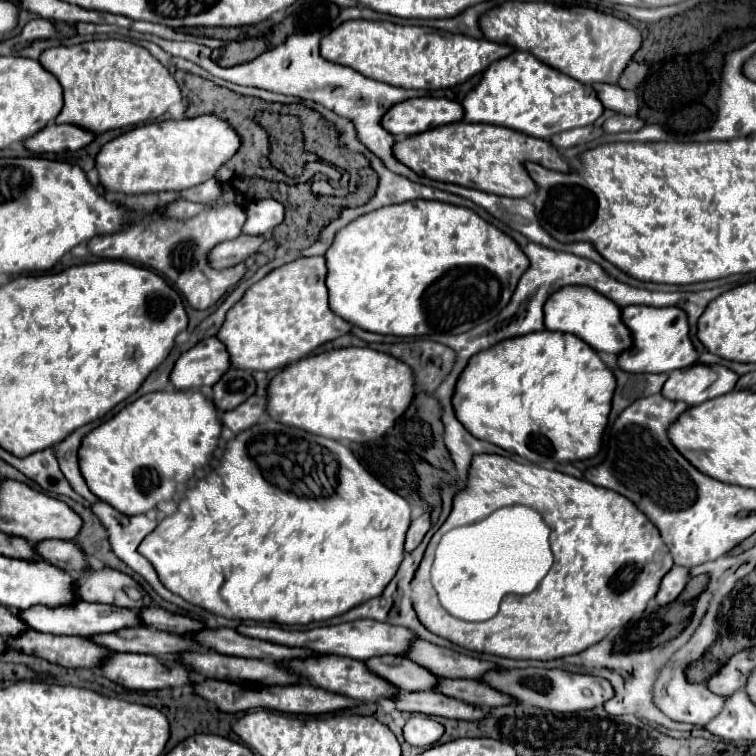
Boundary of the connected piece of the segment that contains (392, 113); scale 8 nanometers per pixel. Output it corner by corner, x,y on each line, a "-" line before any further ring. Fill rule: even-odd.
409,98
391,106
383,118
381,126
393,136
411,136
425,132
435,126
459,122
463,118
463,108
455,100
447,98

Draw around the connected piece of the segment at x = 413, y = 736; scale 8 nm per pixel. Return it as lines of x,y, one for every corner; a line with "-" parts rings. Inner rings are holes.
417,714
411,716
403,728
403,736
411,746
433,746
445,734
445,726
435,718

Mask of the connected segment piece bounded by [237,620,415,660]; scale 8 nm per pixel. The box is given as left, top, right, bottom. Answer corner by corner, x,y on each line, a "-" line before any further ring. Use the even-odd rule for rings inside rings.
355,620
355,622
343,622
335,626
319,626
311,630
285,630
277,626
245,626
241,624
239,634
251,636
257,640
267,640
273,644
289,646
289,648
305,648
317,654
337,654
337,656
347,656
355,660
367,660
373,656
383,656
383,654
401,654
409,648
409,642
415,640
415,636
401,626
391,626
375,620

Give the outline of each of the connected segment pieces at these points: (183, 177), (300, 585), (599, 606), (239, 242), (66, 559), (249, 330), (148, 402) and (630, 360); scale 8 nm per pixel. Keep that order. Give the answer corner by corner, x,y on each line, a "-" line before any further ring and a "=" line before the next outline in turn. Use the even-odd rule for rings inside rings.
217,116
165,120
137,126
107,142
95,158
95,168
99,172
99,184
107,192
181,192
211,180
239,150
239,144
237,132
=
265,420
227,442
221,466
187,490
177,512
143,538
139,554
151,562
167,590
211,614
231,620
309,624
379,596
403,560
409,524
407,500
373,478
349,448
337,440
=
477,454
469,468
467,486
455,494
453,510
449,518
431,538
425,556
411,580
413,608
417,612
419,622
429,632
443,636
449,642
467,650
487,652
505,658
527,658
527,660
555,660
567,654
583,652
585,648
603,640
617,626
626,626
631,620
639,618
649,600
655,596
661,578
673,566
673,558
657,558
659,552
665,550
665,544
655,526
653,526
653,536
647,536
647,522
649,522
647,516
643,516
641,510
631,500
615,494
613,490
593,486
587,480
579,480
557,470
547,470
537,464
519,464
511,458
497,456
497,454
-
511,504
523,504
537,510
547,522
547,526
551,528
551,550
555,554
555,562
549,574
541,580
541,584
531,594
503,598
499,612
485,622
465,622
447,614
447,610
443,610
443,606
439,604
435,588
431,586
433,552
441,536
451,528
485,520
495,510
=
239,236
233,240
221,242
209,252
207,262
215,270
235,266
243,262
247,256
253,256
263,242
265,242
265,236
=
43,540
35,544
35,554
65,570
65,572
81,572
85,570
85,560
83,560
83,552
77,548
75,542
71,540
=
313,256
313,258
297,258
289,264
283,264
275,270
271,270
265,278
249,286
245,296
227,312
223,326
217,332
217,338
227,346
227,352
231,356
231,366
239,370
277,370
283,368
295,360
305,358
311,354
317,346
335,340
349,332
349,324
333,314
327,304
327,288
325,288
325,258
=
159,390
143,394
135,402
127,404
111,420
91,430
79,448
79,468
89,490
115,510
123,514
145,514
159,502
173,498
179,478
189,480
193,472
205,466
217,448
221,434
221,422
215,406
199,390
=
625,306
621,310
623,324
629,328
633,344
629,350
617,354
617,366
627,372
673,372
695,364
697,352
689,340
687,314
679,308
651,308

